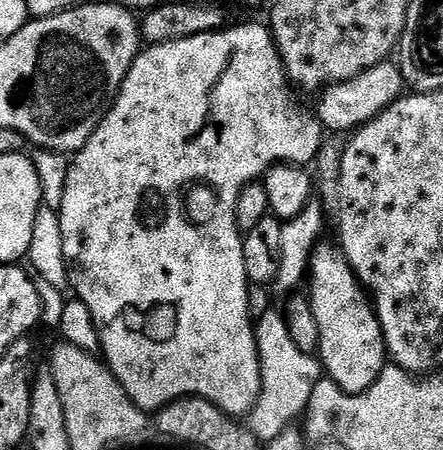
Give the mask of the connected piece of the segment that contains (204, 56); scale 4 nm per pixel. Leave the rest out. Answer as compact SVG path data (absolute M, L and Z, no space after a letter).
M265 24L232 25L216 33L192 35L192 39L143 48L132 63L118 98L96 127L92 139L84 143L79 153L73 154L68 179L64 183L64 199L58 217L63 232L69 288L73 296L82 301L88 311L92 311L105 365L143 411L157 411L180 397L203 397L224 410L229 417L242 419L249 414L262 390L262 368L254 338L255 322L249 315L248 291L251 284L244 271L243 234L236 223L236 199L242 188L255 184L273 165L306 167L314 163L324 142L321 121L294 98L295 90L286 75L273 33Z

